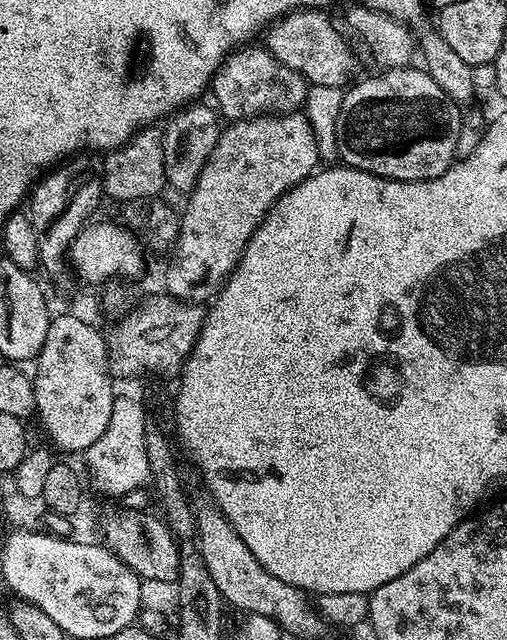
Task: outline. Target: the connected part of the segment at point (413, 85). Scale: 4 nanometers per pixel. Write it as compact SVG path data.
M423 67L389 68L377 71L375 74L377 76L368 76L365 80L358 81L356 85L353 83L345 91L342 110L338 114L338 126L336 127L336 150L339 159L349 168L357 168L375 176L384 176L388 180L433 180L442 174L446 174L446 170L451 168L457 159L458 134L462 127L462 120L460 120L461 105L454 103L446 94L446 90L442 90L442 86L438 86L438 82L434 82L434 78Z

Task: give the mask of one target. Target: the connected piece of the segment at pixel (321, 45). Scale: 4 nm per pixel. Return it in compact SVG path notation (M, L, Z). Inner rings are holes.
M324 10L289 12L287 16L281 16L268 25L262 36L262 44L279 64L294 70L309 85L344 88L352 72L352 52L340 37L339 30L328 21L328 14Z

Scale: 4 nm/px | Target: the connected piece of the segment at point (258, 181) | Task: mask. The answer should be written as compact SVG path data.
M303 111L265 114L254 116L251 120L229 123L221 131L195 180L187 197L188 209L179 213L180 235L177 236L174 251L171 253L173 256L172 265L168 268L167 295L173 300L185 302L211 301L228 275L236 268L245 246L258 231L270 209L295 184L301 184L307 176L317 171L320 163L320 151L316 145L314 130Z

